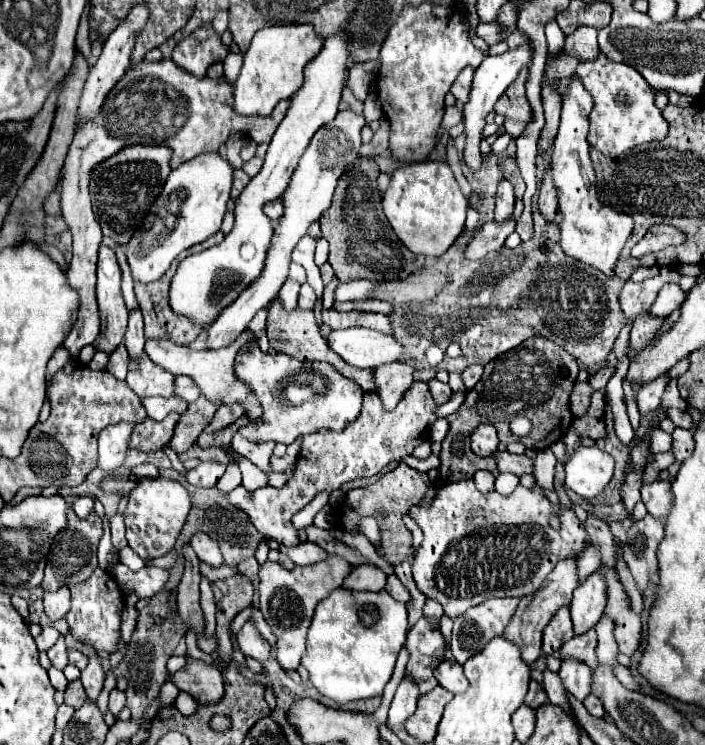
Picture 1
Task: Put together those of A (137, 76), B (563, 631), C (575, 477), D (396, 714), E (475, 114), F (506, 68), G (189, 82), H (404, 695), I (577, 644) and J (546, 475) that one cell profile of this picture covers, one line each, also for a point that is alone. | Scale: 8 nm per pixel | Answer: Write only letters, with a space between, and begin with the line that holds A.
A G
B
C
D H
E F
I
J

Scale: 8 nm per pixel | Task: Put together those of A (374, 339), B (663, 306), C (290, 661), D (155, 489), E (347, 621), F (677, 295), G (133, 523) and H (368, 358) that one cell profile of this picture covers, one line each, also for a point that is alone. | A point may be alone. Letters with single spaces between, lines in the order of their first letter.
A H
B F
C
D G
E

